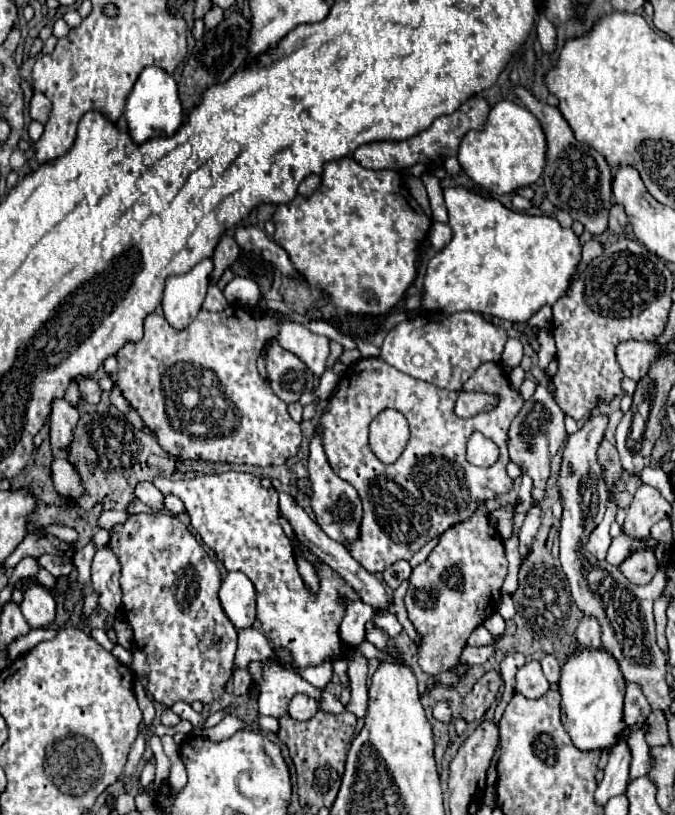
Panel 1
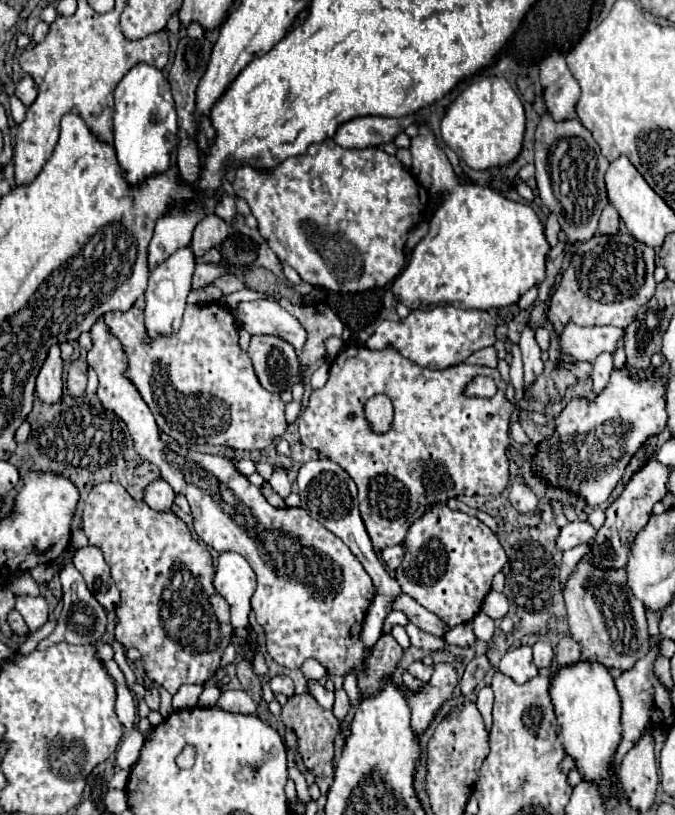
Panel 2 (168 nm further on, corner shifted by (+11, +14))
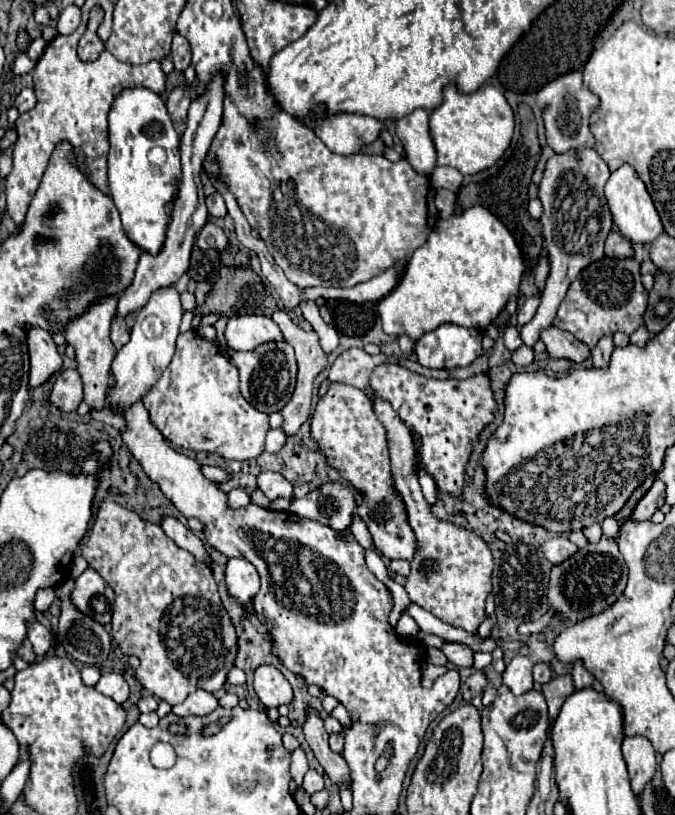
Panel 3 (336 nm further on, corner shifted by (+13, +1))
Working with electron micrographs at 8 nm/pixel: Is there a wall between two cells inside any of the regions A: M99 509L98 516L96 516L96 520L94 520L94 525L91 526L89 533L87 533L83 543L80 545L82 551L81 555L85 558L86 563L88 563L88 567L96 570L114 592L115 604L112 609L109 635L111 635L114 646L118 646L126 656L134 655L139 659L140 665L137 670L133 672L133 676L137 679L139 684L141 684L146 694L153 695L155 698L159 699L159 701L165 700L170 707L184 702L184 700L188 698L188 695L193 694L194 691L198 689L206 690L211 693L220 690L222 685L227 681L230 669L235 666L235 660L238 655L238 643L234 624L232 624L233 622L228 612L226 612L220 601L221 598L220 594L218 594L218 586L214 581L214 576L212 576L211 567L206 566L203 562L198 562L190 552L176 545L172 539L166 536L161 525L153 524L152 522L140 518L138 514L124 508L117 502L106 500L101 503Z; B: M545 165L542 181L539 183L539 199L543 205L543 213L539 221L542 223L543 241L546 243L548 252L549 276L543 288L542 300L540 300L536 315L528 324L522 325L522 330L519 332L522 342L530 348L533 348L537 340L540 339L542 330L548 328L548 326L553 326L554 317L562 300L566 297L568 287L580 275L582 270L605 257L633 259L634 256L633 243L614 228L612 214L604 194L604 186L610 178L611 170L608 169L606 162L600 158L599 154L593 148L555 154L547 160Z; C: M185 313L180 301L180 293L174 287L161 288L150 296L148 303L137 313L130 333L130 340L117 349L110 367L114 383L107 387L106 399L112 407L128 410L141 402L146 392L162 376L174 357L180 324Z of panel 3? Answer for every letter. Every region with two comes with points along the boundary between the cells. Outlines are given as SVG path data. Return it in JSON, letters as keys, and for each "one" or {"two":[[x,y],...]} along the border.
{"A":"one","B":{"two":[[613,227],[605,238],[605,256]]},"C":"one"}

